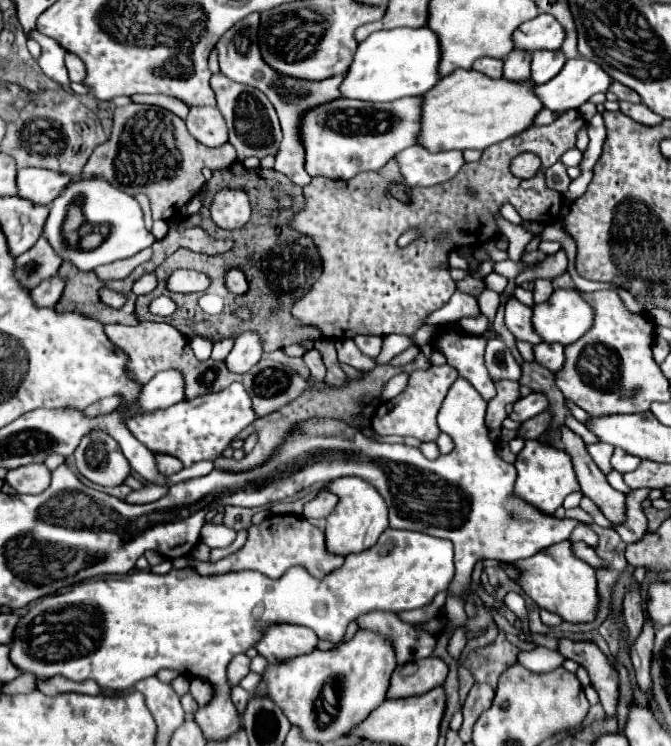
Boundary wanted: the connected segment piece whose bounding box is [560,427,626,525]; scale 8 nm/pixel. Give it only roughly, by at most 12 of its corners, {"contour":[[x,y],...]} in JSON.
{"contour":[[560,435],[582,493],[612,525],[626,521],[626,497],[590,463],[582,439]]}

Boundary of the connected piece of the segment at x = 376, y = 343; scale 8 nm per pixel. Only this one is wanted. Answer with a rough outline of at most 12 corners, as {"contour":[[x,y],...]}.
{"contour":[[354,337],[364,355],[376,359],[382,349],[382,337]]}

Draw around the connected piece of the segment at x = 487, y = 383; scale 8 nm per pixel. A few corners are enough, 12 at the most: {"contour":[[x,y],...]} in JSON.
{"contour":[[440,325],[432,347],[486,401],[496,395],[484,365],[486,337]]}

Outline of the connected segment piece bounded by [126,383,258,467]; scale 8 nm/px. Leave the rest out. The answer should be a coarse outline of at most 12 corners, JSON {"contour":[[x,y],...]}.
{"contour":[[242,383],[126,419],[152,453],[214,461],[254,423]]}

